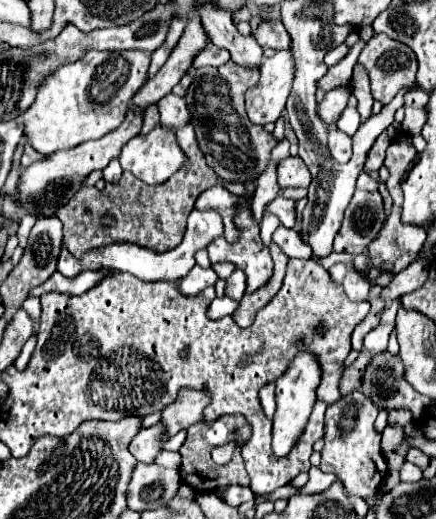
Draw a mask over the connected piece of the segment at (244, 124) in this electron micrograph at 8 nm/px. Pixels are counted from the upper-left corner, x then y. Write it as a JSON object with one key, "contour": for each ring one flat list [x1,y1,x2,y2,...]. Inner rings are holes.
{"contour":[[229,61,221,67,203,67,197,69,195,83,187,89,187,109,195,123,195,133,199,147,207,159,207,163,217,171,217,175,225,181,243,181,243,179,257,179,259,171,267,167,271,157,271,149,277,145,273,135,267,133,263,127,255,127,245,113,243,95,249,87,255,85,259,79,259,71,247,71,237,63],[199,105,203,113,199,113]]}

